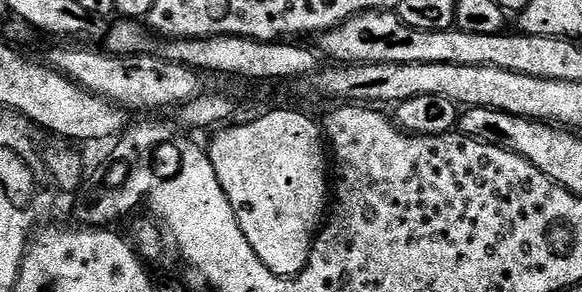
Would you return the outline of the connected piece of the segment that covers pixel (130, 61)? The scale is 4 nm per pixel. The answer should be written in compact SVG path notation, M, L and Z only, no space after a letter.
M55 47L45 59L56 71L86 91L102 95L128 112L159 111L162 107L178 108L182 104L192 103L205 90L204 76L200 72L166 63L158 55L113 55L100 51L74 51L71 47Z

